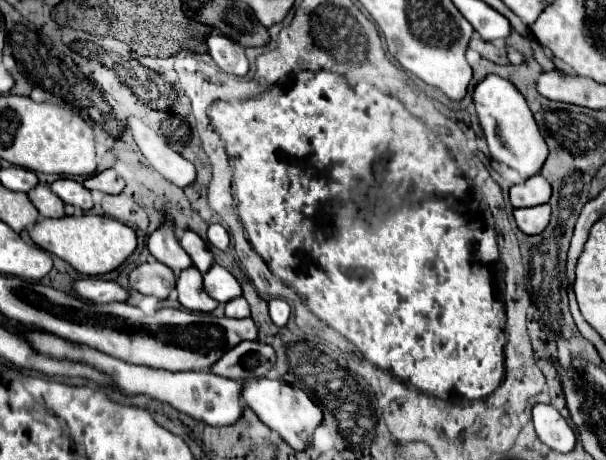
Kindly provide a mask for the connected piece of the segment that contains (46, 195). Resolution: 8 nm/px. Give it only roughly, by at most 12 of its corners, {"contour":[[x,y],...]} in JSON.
{"contour":[[44,185],[28,193],[42,217],[64,217],[60,201]]}

